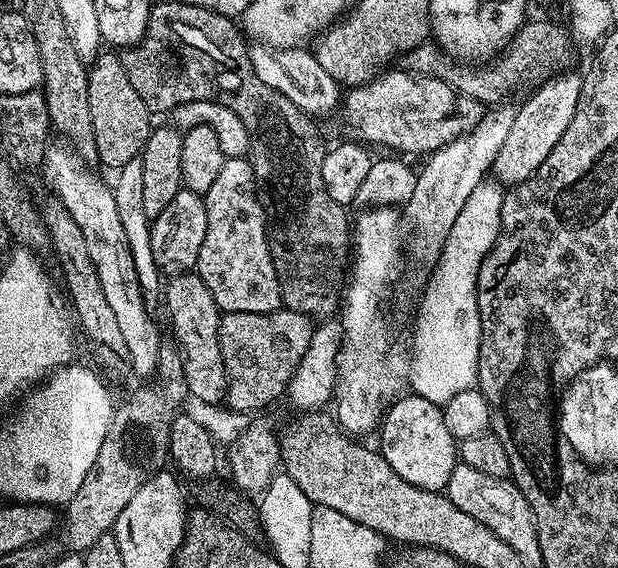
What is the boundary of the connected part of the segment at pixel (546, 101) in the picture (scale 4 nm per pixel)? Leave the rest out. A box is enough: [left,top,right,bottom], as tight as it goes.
[492,70,582,185]

